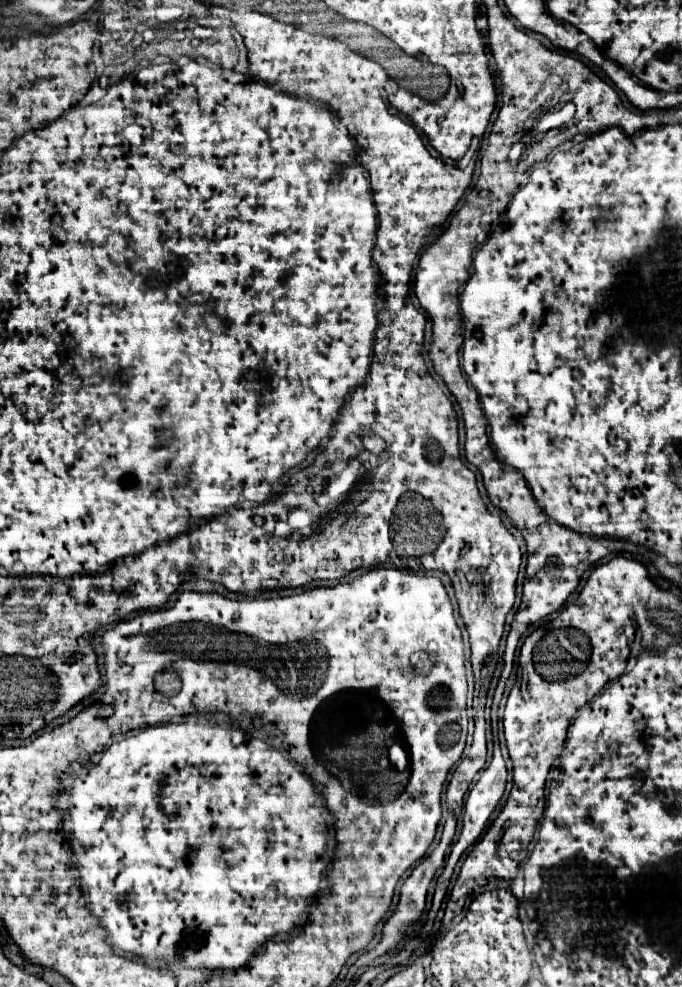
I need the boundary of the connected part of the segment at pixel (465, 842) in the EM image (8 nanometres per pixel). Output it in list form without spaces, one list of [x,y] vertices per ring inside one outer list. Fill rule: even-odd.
[[[494,739],[494,755],[492,755],[492,761],[490,765],[482,771],[478,783],[470,789],[468,793],[468,799],[466,799],[466,815],[464,815],[464,827],[462,827],[462,833],[460,833],[460,839],[454,843],[452,847],[452,853],[446,861],[446,867],[442,871],[442,877],[440,877],[440,883],[448,883],[450,881],[450,875],[452,875],[452,869],[456,865],[456,861],[460,859],[460,855],[480,837],[488,817],[492,815],[492,811],[496,809],[498,801],[502,799],[502,793],[504,793],[504,785],[506,785],[506,765],[504,765],[504,759],[502,759],[502,753],[500,753],[500,745],[498,745],[498,739]]]

